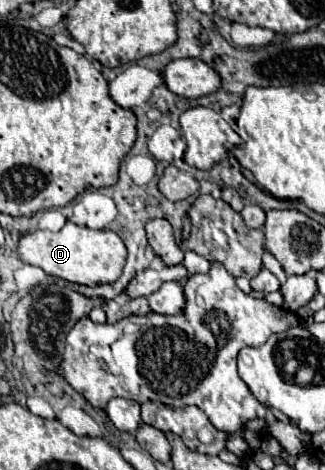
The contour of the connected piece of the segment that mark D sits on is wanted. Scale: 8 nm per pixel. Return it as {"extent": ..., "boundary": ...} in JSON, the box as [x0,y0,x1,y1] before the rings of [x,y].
{"extent":[18,221,126,285],"boundary":[[[70,221],[56,233],[38,229],[22,235],[18,243],[18,255],[24,263],[42,267],[48,275],[80,285],[114,283],[122,275],[122,267],[126,263],[126,247],[114,231],[78,227]]]}

